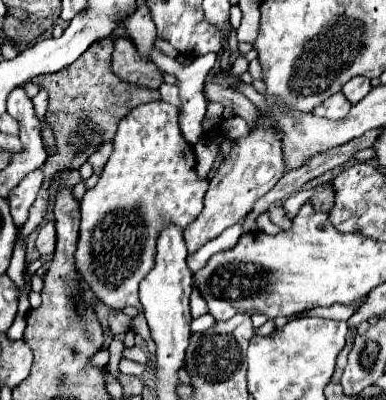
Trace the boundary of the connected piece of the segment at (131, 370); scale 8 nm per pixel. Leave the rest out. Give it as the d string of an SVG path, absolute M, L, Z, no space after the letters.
M122 360L122 362L120 362L120 372L122 372L122 374L134 374L134 376L140 376L144 370L150 370L154 374L156 372L155 367L152 369L152 367L140 366L140 363L128 362L128 360Z

